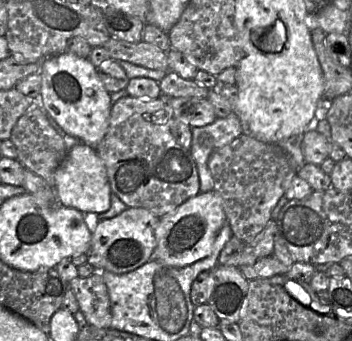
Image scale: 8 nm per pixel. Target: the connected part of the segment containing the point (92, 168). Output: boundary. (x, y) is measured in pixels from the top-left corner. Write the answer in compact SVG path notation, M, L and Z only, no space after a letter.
M77 144L69 149L54 173L54 190L61 206L82 213L101 214L110 208L111 189L105 166L96 150L86 144Z

